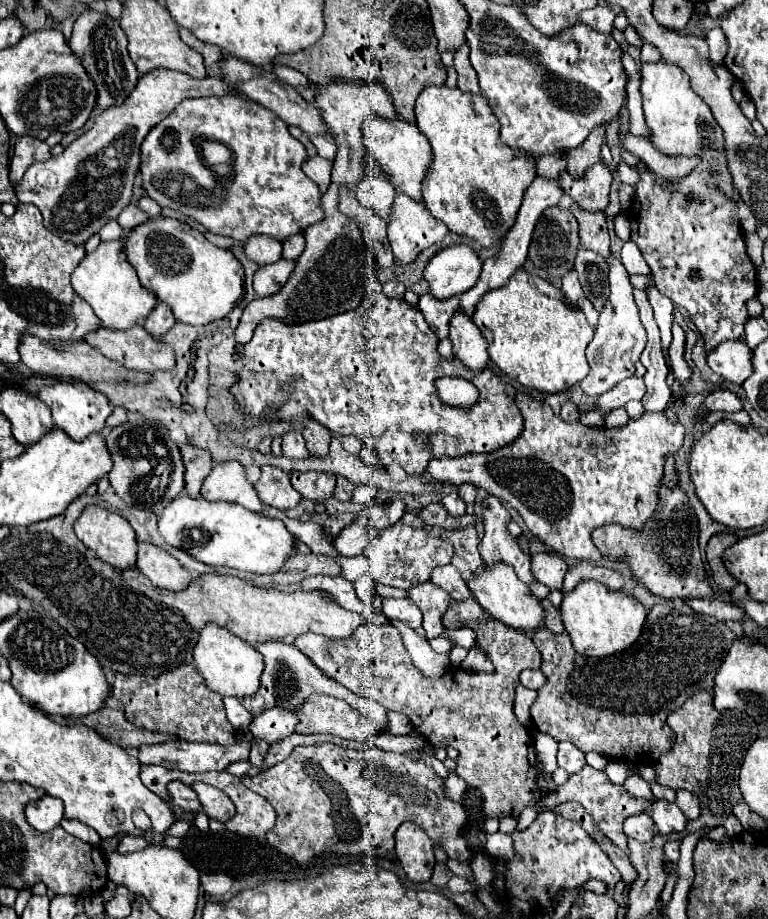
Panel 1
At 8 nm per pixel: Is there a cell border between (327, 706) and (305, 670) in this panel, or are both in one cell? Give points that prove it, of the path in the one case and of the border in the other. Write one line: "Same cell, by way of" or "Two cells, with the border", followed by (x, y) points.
Two cells, with the border (294, 712), (298, 711), (310, 696), (325, 694), (326, 696), (332, 696), (332, 698), (344, 700), (354, 710), (357, 710), (366, 717)

